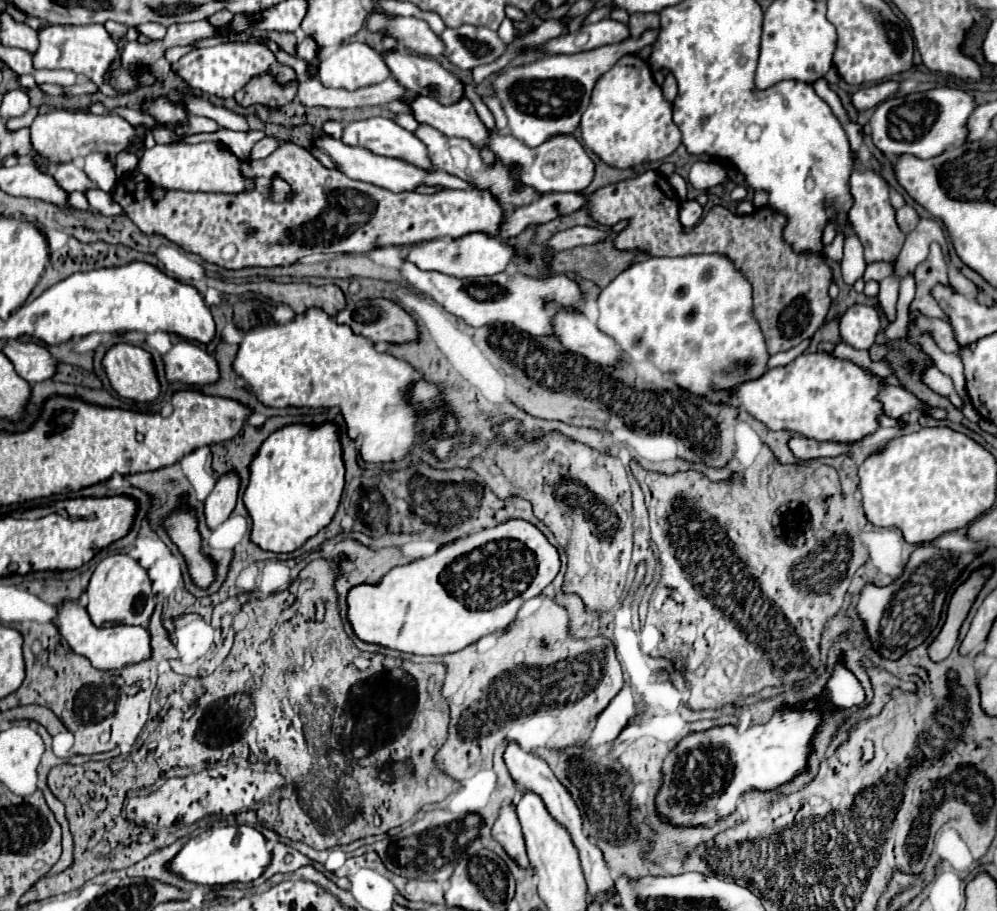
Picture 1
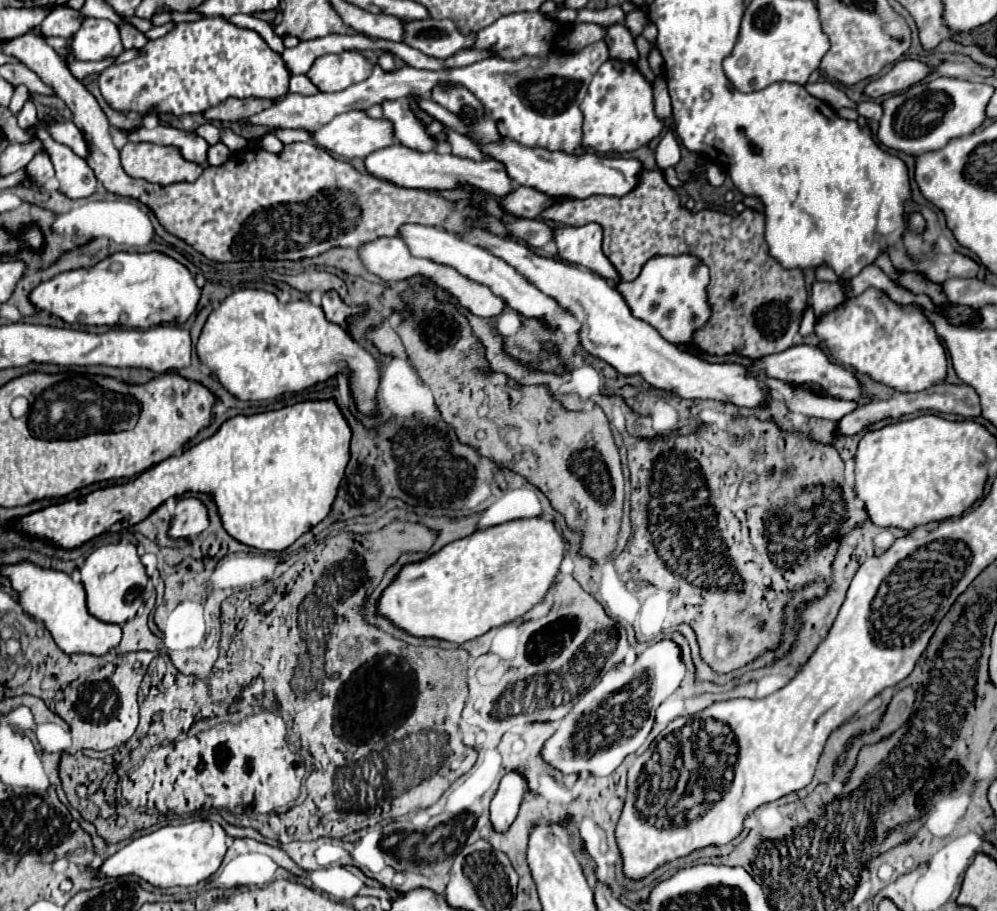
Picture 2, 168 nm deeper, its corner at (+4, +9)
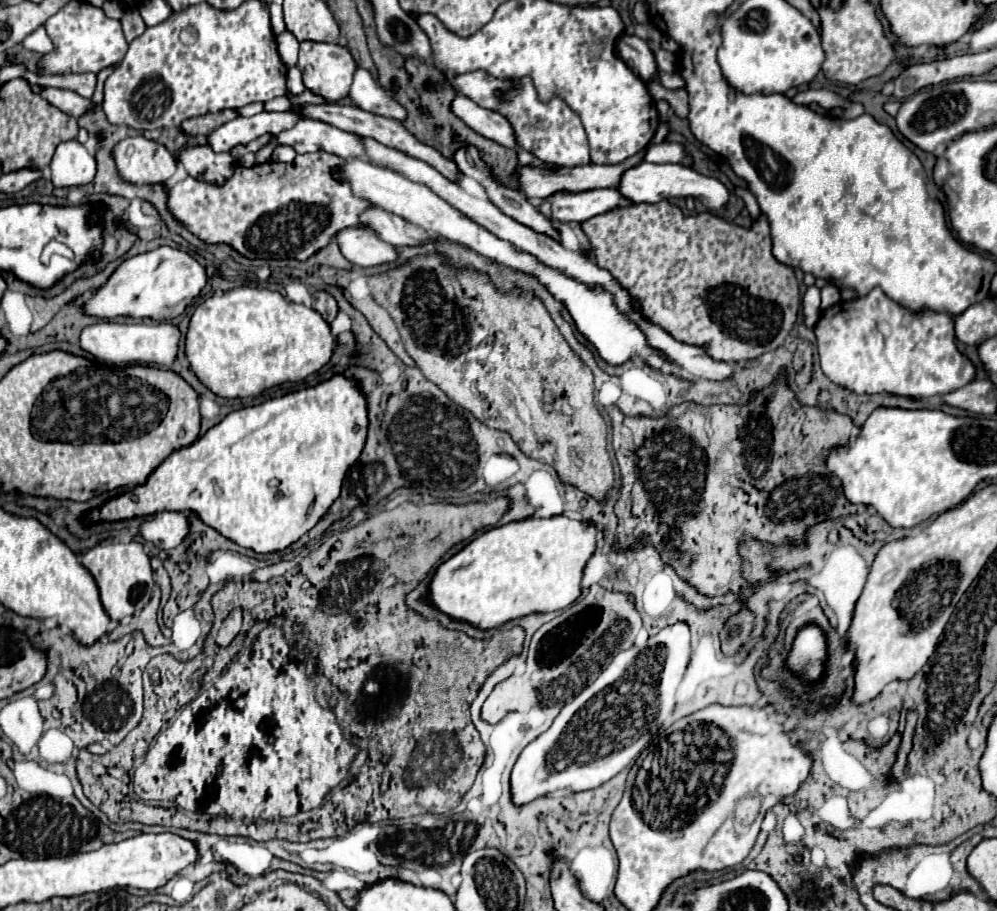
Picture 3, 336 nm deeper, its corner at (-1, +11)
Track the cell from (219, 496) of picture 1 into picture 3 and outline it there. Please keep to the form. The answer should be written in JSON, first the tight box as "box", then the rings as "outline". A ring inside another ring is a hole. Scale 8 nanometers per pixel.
{"box":[139,512,189,550],"outline":[[[159,512],[155,518],[141,522],[139,534],[141,538],[153,542],[161,550],[171,550],[179,546],[179,542],[187,536],[189,522],[181,512]]]}

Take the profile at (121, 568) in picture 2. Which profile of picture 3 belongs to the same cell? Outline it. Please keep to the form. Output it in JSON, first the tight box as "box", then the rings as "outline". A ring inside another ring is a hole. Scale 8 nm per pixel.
{"box":[83,540,153,622],"outline":[[[135,540],[123,544],[99,544],[93,546],[83,558],[83,566],[93,574],[99,592],[101,592],[101,602],[109,614],[111,620],[119,622],[123,616],[131,616],[137,610],[141,610],[151,594],[153,594],[153,570],[149,566],[149,556],[143,552],[143,546]]]}

